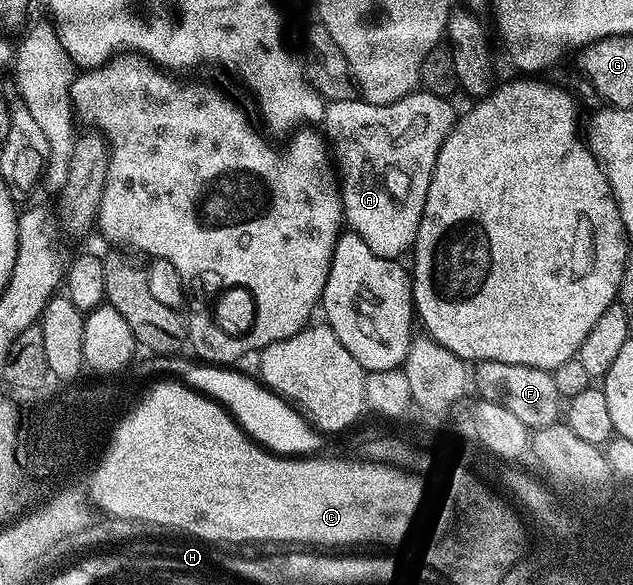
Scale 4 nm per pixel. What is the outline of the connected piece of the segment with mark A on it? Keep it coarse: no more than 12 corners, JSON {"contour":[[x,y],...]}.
{"contour":[[418,90],[326,107],[344,223],[377,256],[417,240],[459,119]]}

